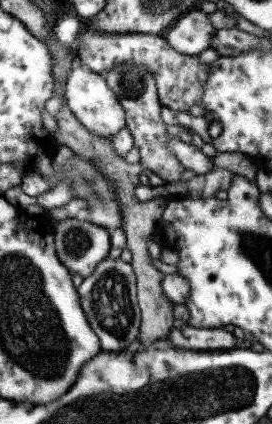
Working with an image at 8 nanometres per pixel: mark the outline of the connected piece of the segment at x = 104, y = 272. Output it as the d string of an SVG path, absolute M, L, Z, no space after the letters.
M119 257L102 259L92 271L84 277L76 288L80 306L86 314L88 326L96 334L102 351L126 350L130 342L136 340L139 334L140 310L137 306L137 290L135 288L135 274L130 263L122 261Z

